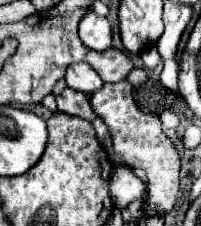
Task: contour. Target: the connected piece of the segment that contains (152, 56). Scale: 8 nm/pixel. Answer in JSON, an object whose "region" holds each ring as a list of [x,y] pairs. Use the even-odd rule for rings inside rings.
{"region":[[[153,43],[151,47],[147,47],[147,49],[143,49],[141,51],[141,59],[143,59],[143,65],[145,67],[149,67],[149,69],[153,69],[155,65],[159,65],[159,51],[157,51],[157,43]]]}

